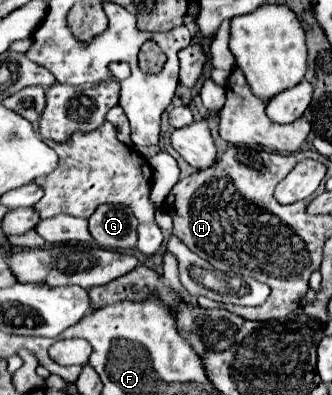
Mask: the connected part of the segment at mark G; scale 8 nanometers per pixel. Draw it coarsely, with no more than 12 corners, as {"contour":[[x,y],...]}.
{"contour":[[99,206],[89,232],[101,248],[135,248],[127,206]]}

